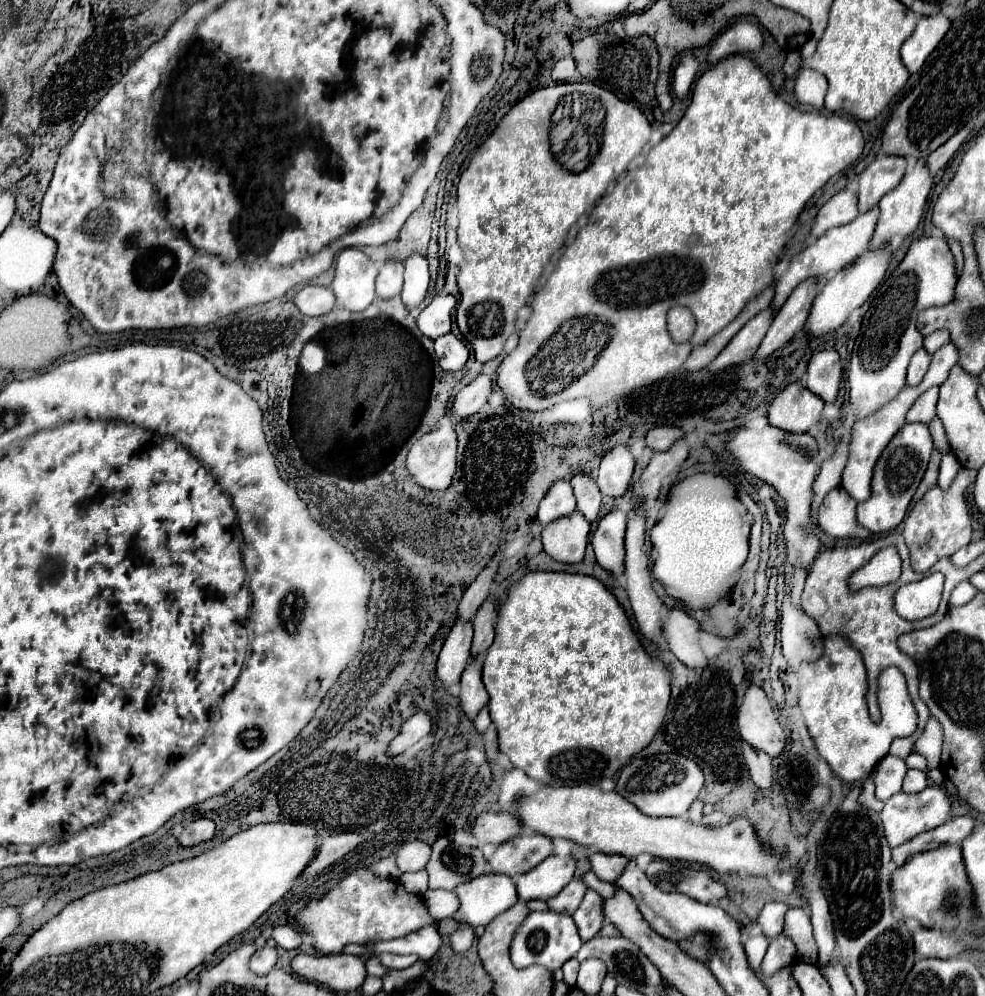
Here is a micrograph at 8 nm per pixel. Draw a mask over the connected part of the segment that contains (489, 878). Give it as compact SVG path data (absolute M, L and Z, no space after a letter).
M485 873L473 881L465 881L455 889L459 897L459 909L453 915L455 921L473 927L489 925L493 917L513 907L517 897L517 887L509 875Z

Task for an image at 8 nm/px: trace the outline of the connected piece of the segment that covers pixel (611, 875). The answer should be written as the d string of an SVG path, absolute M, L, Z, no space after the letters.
M593 853L591 857L591 869L595 871L595 875L603 881L609 881L609 883L615 883L619 879L619 875L625 871L627 863L631 859L627 857L621 857L621 855L607 855L607 853Z

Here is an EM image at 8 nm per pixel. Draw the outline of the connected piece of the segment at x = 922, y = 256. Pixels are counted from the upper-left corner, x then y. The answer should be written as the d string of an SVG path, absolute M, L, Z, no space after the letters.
M919 237L917 241L911 243L905 259L899 263L899 267L889 275L889 279L881 285L879 293L869 305L869 311L863 319L861 333L855 339L851 363L849 363L849 401L855 407L855 417L863 419L883 405L891 401L903 387L905 387L905 375L907 375L907 365L917 349L923 347L923 335L917 331L915 321L919 311L935 305L943 305L951 301L953 291L957 285L957 275L955 275L955 265L953 265L953 255L951 249L945 241L945 237Z

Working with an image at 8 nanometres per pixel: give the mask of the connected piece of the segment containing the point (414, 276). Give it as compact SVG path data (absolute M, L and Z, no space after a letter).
M411 255L405 259L405 285L401 299L405 307L417 307L429 287L429 267L427 259L421 255Z

